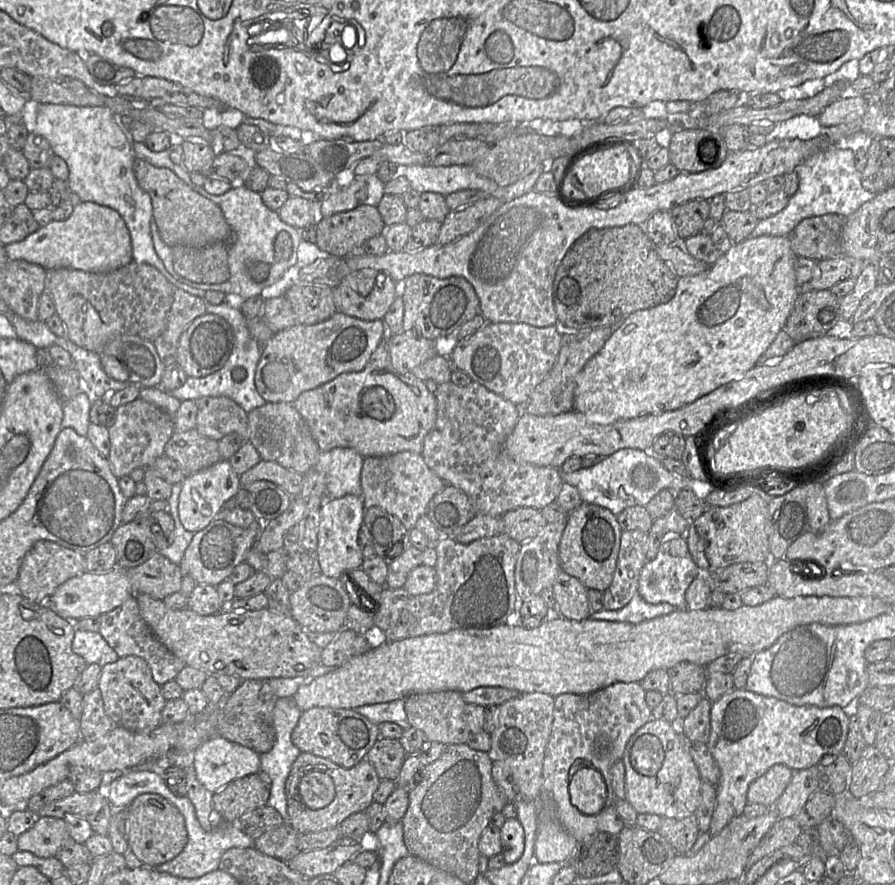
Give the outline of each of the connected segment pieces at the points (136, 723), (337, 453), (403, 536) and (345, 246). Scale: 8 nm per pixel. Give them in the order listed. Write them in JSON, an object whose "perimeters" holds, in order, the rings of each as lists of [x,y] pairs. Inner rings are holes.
{"perimeters":[[[[128,656],[102,666],[97,688],[101,692],[106,715],[116,726],[133,732],[148,732],[162,724],[161,715],[166,700],[161,693],[161,685],[154,681],[144,659]]],[[[336,447],[320,451],[312,468],[325,474],[326,499],[351,494],[362,497],[360,473],[364,457],[352,448]]],[[[378,506],[363,508],[363,524],[369,530],[375,555],[392,562],[408,548],[409,531],[401,521]]],[[[362,204],[353,210],[323,217],[316,224],[316,245],[331,256],[345,258],[361,251],[372,237],[386,230],[378,207]]]]}

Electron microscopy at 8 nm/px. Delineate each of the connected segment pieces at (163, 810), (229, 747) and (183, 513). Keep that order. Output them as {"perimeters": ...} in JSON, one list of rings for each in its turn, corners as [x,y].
{"perimeters":[[[[159,794],[137,796],[126,808],[126,840],[129,849],[149,867],[155,867],[178,856],[188,842],[188,833],[182,814]]],[[[215,736],[193,754],[197,780],[214,793],[231,781],[260,771],[260,755],[240,744]]],[[[227,460],[187,475],[180,484],[178,514],[184,529],[196,533],[207,527],[221,512],[226,501],[236,496],[241,488],[239,475],[235,473]]]]}

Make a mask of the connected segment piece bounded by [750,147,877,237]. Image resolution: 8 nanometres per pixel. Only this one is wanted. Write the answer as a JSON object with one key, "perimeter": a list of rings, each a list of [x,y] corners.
{"perimeter":[[[830,147],[803,161],[795,169],[799,177],[799,187],[789,199],[787,206],[779,213],[760,220],[751,237],[788,236],[804,219],[828,213],[848,217],[877,194],[865,190],[861,173],[855,168],[855,153],[847,148]]]}

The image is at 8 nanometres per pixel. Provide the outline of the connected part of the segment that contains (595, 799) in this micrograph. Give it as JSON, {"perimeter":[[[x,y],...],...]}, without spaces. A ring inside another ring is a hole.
{"perimeter":[[[593,768],[578,770],[569,782],[571,803],[586,815],[597,815],[604,808],[609,789],[602,773]]]}

